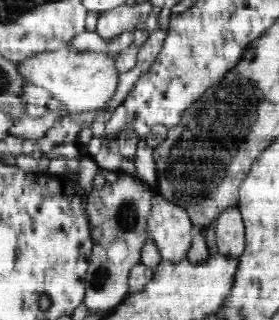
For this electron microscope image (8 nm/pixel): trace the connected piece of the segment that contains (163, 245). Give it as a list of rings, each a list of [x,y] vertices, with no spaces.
[[[161,198],[151,207],[147,226],[162,260],[179,263],[187,258],[194,236],[189,217],[190,214],[182,207]]]

